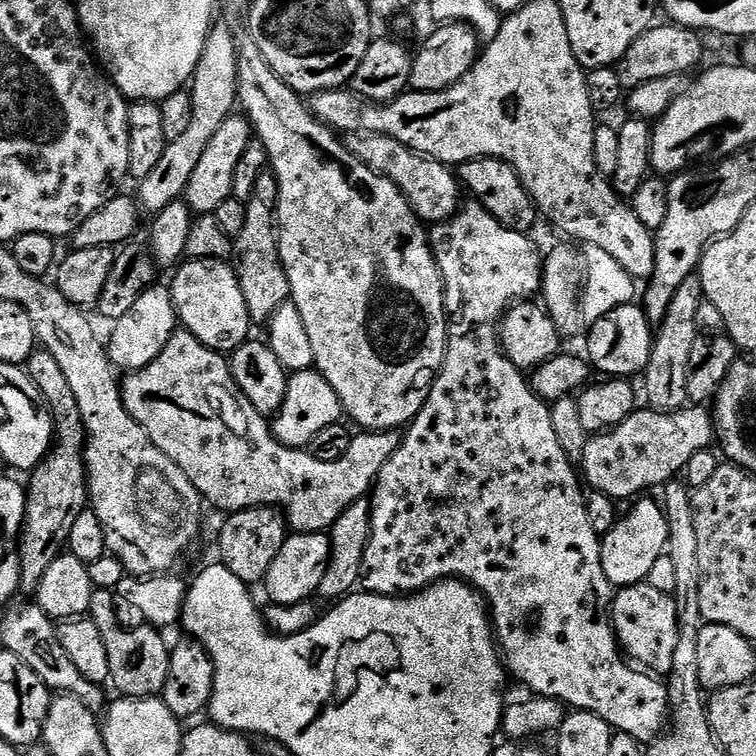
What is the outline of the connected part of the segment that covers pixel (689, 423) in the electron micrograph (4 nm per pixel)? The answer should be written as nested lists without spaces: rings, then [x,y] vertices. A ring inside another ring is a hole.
[[[685,406],[677,412],[645,411],[632,412],[630,418],[626,418],[626,422],[608,428],[604,432],[589,435],[585,442],[582,458],[578,462],[578,468],[591,491],[611,496],[617,502],[628,499],[631,501],[633,498],[647,493],[644,492],[647,488],[657,487],[656,489],[659,489],[669,480],[677,479],[683,473],[684,467],[690,462],[690,458],[694,458],[696,452],[713,447],[714,416],[707,407]]]

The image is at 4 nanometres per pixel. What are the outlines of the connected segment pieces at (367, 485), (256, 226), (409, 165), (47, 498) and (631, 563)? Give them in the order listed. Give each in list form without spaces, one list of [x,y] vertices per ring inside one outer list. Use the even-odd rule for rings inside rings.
[[[183,330],[175,332],[170,338],[170,342],[166,342],[162,354],[158,354],[158,358],[154,358],[154,362],[150,362],[150,366],[139,368],[137,372],[127,373],[123,377],[120,393],[124,399],[126,410],[136,419],[138,426],[142,426],[142,430],[146,430],[150,442],[154,446],[158,446],[158,450],[162,450],[162,454],[166,454],[166,458],[170,458],[170,462],[174,462],[179,466],[182,474],[186,474],[190,478],[192,485],[200,491],[201,497],[207,503],[209,500],[214,507],[221,508],[224,514],[241,512],[247,508],[267,508],[269,506],[281,509],[286,513],[288,527],[293,533],[327,533],[335,520],[342,514],[342,510],[346,510],[346,506],[350,506],[356,500],[365,499],[371,493],[378,474],[382,470],[382,466],[386,466],[386,462],[392,457],[394,450],[398,450],[402,439],[401,433],[396,430],[389,432],[361,431],[359,434],[353,435],[352,441],[350,442],[350,450],[346,450],[346,454],[342,454],[342,458],[338,458],[334,462],[322,462],[302,448],[287,448],[282,441],[276,438],[273,425],[269,423],[266,417],[258,410],[254,410],[254,406],[250,406],[250,398],[246,398],[240,393],[239,386],[234,382],[234,374],[232,373],[232,365],[229,357],[210,350],[210,346],[202,346],[202,342],[198,342],[198,338],[194,338],[194,334]]]
[[[265,174],[260,178],[260,186],[256,189],[256,195],[252,197],[251,200],[247,201],[246,207],[248,213],[246,214],[246,226],[239,234],[238,239],[235,241],[234,248],[238,253],[238,260],[240,256],[240,264],[238,263],[238,275],[240,278],[240,285],[242,286],[243,297],[246,298],[246,308],[250,310],[250,318],[252,319],[253,325],[264,326],[267,325],[268,321],[272,319],[272,316],[283,304],[291,297],[292,291],[290,290],[290,282],[286,278],[286,270],[284,269],[284,263],[280,261],[280,242],[278,239],[278,225],[276,222],[276,217],[274,215],[274,205],[277,198],[276,181],[271,175]]]
[[[367,133],[363,138],[353,139],[350,147],[353,154],[364,163],[370,165],[381,176],[390,178],[402,190],[410,202],[412,209],[420,217],[421,221],[435,226],[444,223],[450,217],[455,216],[462,207],[462,185],[457,173],[449,165],[438,162],[434,158],[424,156],[420,152],[410,150],[402,146],[389,136],[382,134]]]
[[[45,350],[32,353],[26,365],[29,378],[38,386],[44,403],[54,417],[54,424],[58,431],[54,436],[54,447],[44,463],[33,468],[27,481],[28,518],[18,537],[18,551],[22,562],[21,593],[34,594],[46,575],[46,570],[56,561],[68,547],[70,529],[78,514],[82,514],[89,507],[88,478],[84,471],[84,449],[86,447],[86,433],[84,419],[78,410],[78,398],[74,398],[74,390],[70,390],[70,381],[58,366],[54,354]]]
[[[640,498],[631,505],[629,516],[621,515],[615,526],[600,541],[602,570],[617,589],[647,581],[650,569],[668,547],[668,522],[659,503]],[[636,504],[636,505],[635,505]]]

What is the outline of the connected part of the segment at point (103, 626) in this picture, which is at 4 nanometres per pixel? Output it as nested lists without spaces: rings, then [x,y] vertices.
[[[97,588],[90,598],[90,606],[87,615],[98,626],[102,634],[102,642],[106,642],[106,655],[110,657],[110,684],[116,687],[121,697],[133,700],[146,700],[156,698],[163,693],[166,686],[166,678],[170,674],[170,644],[164,641],[165,633],[155,626],[143,626],[144,628],[124,628],[120,616],[116,613],[118,600],[109,589]]]

